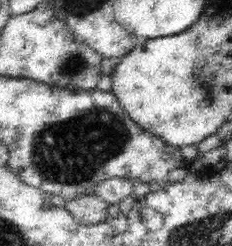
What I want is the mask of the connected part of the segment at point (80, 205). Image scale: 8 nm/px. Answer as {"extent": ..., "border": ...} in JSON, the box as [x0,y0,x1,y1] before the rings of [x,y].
{"extent":[64,194,109,225],"border":[[[95,194],[79,195],[73,200],[66,201],[64,207],[79,224],[92,225],[109,218],[108,204]]]}

